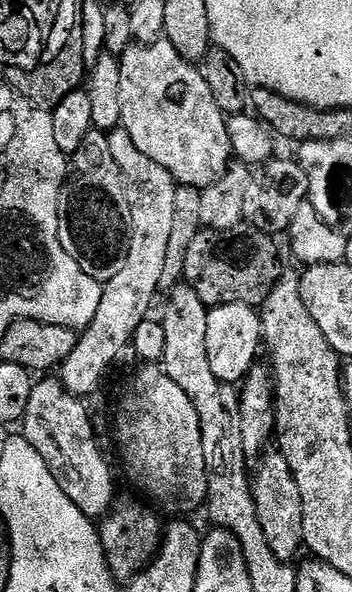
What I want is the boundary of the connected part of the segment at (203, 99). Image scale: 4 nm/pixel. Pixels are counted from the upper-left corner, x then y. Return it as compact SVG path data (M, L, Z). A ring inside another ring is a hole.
M166 40L148 46L133 44L119 58L121 68L121 120L120 126L133 140L135 147L155 163L166 168L180 186L204 190L233 165L234 155L227 132L228 118L214 104L210 84L206 84L199 65L188 62Z

